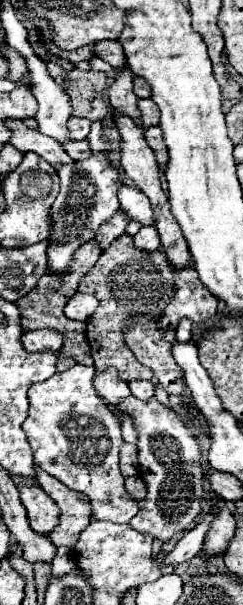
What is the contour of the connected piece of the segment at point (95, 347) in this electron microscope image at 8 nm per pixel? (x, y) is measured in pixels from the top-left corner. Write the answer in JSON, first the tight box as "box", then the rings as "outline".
{"box":[79,233,175,381],"outline":[[[123,233],[115,239],[99,257],[95,267],[83,275],[79,281],[79,293],[91,293],[99,299],[97,311],[87,321],[87,341],[91,347],[91,357],[95,361],[95,371],[101,373],[109,367],[119,371],[119,379],[133,381],[133,379],[151,379],[153,371],[143,367],[131,349],[123,341],[123,329],[129,323],[159,323],[165,313],[165,307],[173,301],[175,295],[175,271],[167,261],[165,253],[159,251],[141,251],[135,249],[133,237]]]}

